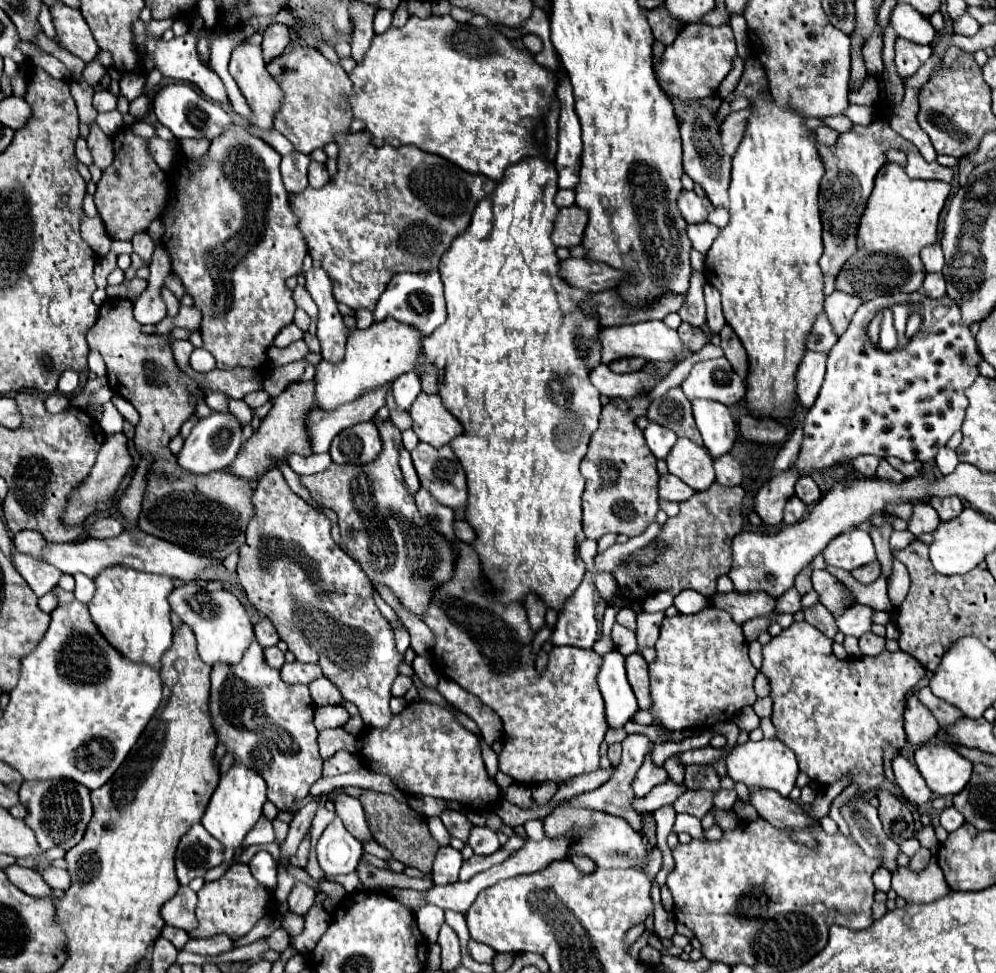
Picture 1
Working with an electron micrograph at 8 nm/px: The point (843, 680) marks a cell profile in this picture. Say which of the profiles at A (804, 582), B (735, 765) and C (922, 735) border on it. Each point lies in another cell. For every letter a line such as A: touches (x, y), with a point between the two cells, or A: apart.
A: apart
B: touches (790, 749)
C: touches (903, 715)

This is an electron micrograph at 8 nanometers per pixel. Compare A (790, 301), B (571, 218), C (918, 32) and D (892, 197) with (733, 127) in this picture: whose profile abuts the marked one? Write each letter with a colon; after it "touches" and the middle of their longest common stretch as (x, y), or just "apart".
A: touches (742, 133)
B: apart
C: apart
D: apart

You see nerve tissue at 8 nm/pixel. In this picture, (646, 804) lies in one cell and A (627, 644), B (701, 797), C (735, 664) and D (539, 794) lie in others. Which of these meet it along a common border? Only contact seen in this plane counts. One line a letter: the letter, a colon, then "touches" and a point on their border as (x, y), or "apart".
A: apart
B: touches (679, 796)
C: apart
D: apart

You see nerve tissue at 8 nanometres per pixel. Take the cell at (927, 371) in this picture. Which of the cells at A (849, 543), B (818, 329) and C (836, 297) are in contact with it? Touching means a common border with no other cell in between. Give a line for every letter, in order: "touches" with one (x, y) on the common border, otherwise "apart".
A: apart
B: touches (833, 344)
C: touches (851, 318)

